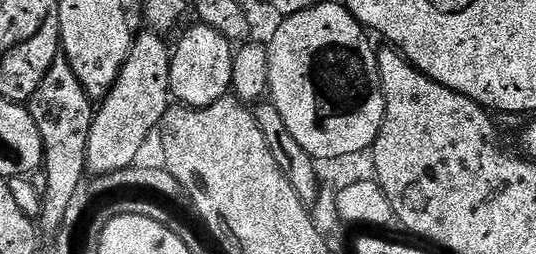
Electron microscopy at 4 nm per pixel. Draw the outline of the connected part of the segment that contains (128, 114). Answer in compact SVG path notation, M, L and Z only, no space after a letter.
M147 29L144 35L134 36L131 52L117 81L98 104L93 129L89 129L87 146L87 170L92 176L113 174L134 167L136 154L144 144L145 137L158 128L167 108L172 106L172 48L169 43L167 47L166 41L159 35L162 34Z

